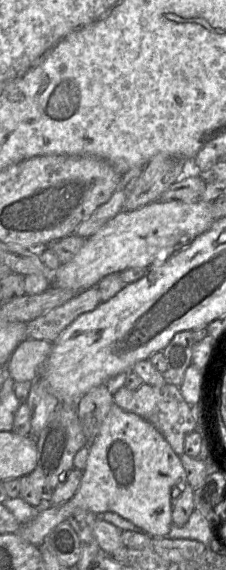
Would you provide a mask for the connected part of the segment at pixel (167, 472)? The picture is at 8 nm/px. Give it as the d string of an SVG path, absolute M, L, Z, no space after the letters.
M113 403L88 449L86 467L82 471L77 493L61 506L39 508L31 521L21 524L17 531L20 537L34 546L40 546L53 528L79 509L97 515L114 512L151 537L167 536L173 525L174 501L188 482L180 456L162 434L147 420Z

